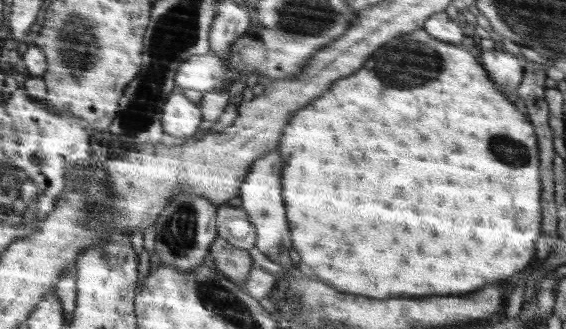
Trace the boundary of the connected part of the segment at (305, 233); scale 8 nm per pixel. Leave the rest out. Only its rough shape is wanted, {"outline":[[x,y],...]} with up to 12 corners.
{"outline":[[425,28],[278,144],[301,262],[471,292],[541,234],[533,123]]}

